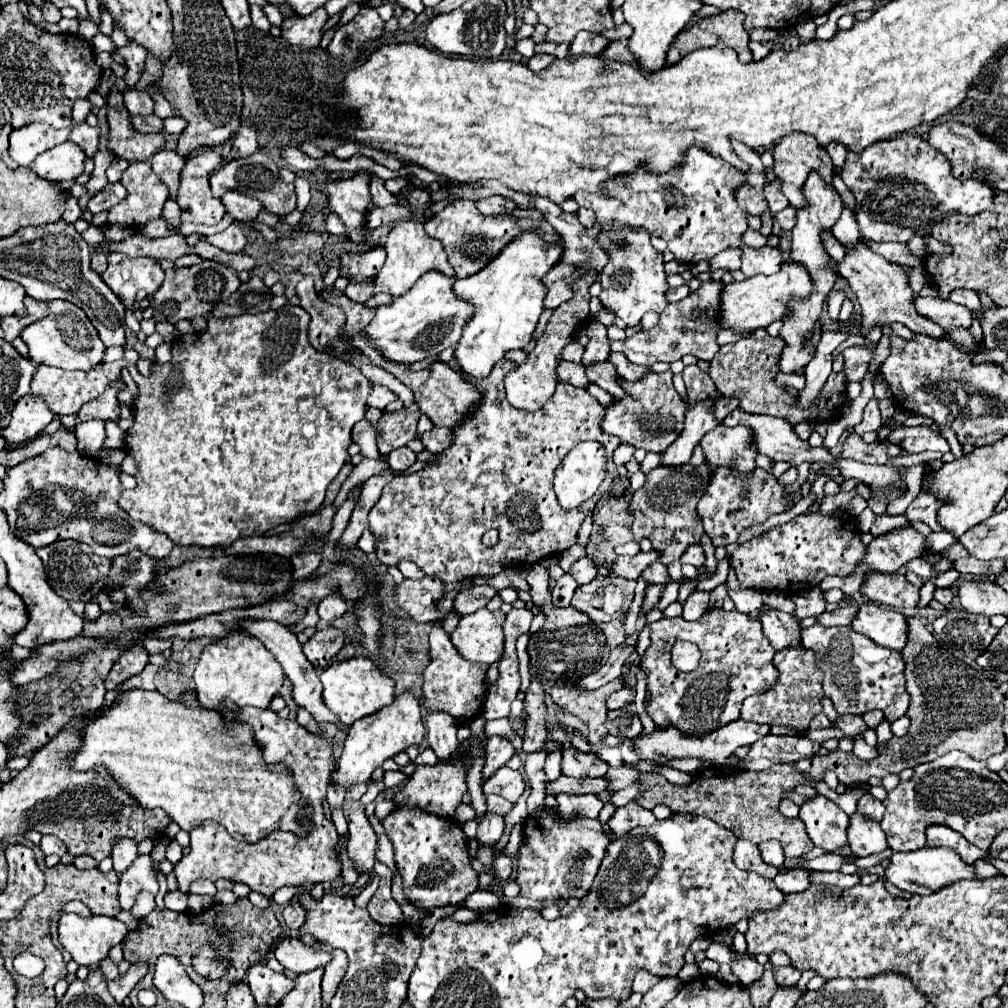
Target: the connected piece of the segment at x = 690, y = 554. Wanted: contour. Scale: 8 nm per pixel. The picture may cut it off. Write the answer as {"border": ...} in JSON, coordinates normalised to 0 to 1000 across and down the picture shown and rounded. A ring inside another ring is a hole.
{"border":[[[688,540],[681,546],[681,550],[677,550],[675,554],[677,560],[687,560],[687,562],[696,562],[698,560],[698,546],[694,540]]]}

